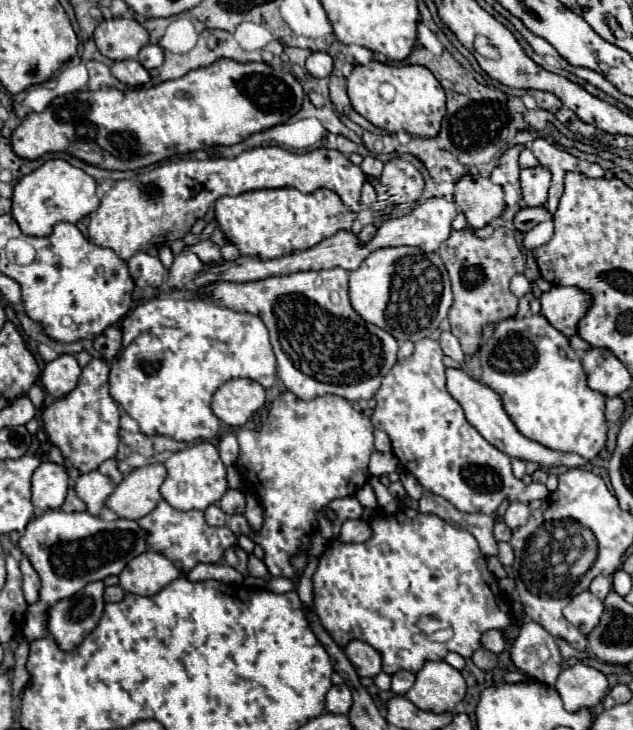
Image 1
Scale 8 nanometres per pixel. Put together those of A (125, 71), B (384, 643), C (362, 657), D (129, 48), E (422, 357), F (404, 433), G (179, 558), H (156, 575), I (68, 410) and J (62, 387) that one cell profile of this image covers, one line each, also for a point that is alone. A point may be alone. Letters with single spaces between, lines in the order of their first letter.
A
B
C
D
E F
G
H
I
J

